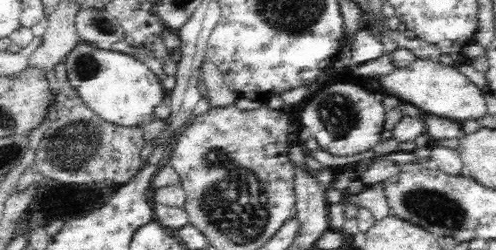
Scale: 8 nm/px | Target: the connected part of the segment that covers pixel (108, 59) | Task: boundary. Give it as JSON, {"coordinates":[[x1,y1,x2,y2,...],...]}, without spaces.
{"coordinates":[[80,41,63,60,67,82,81,100,103,120,121,126,137,126,153,120,155,107,166,102,168,92,161,82,137,57,97,47]]}

